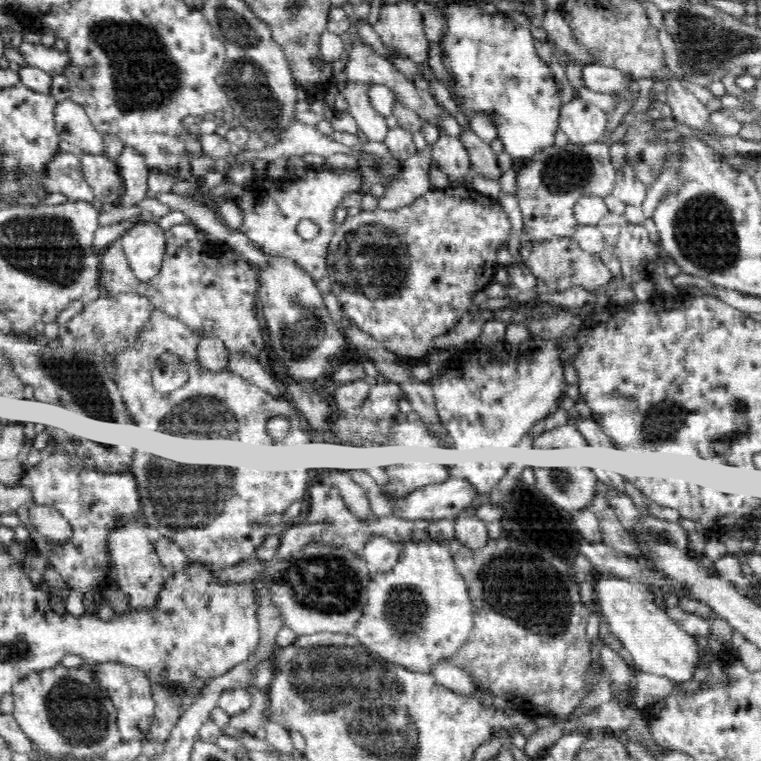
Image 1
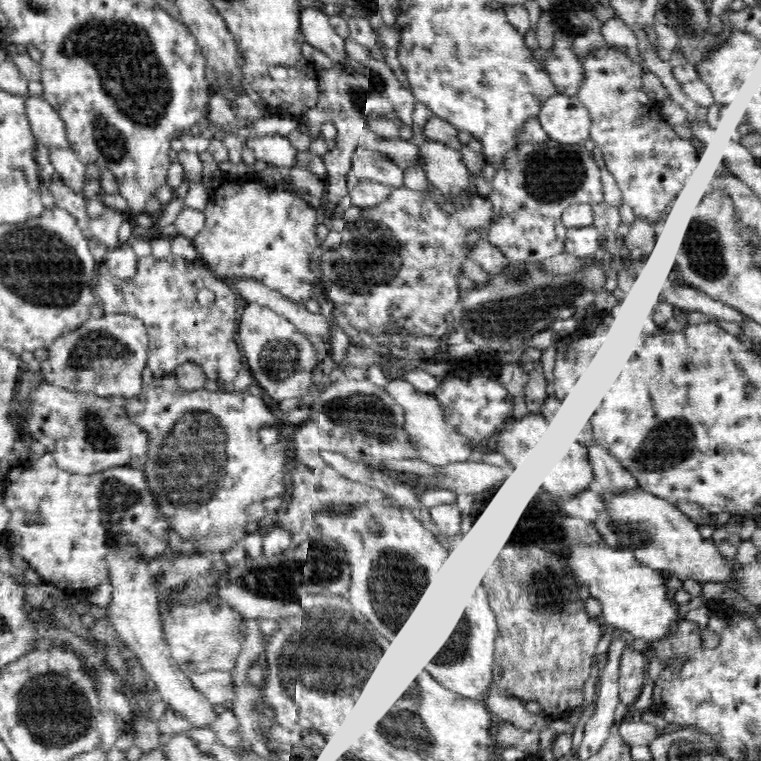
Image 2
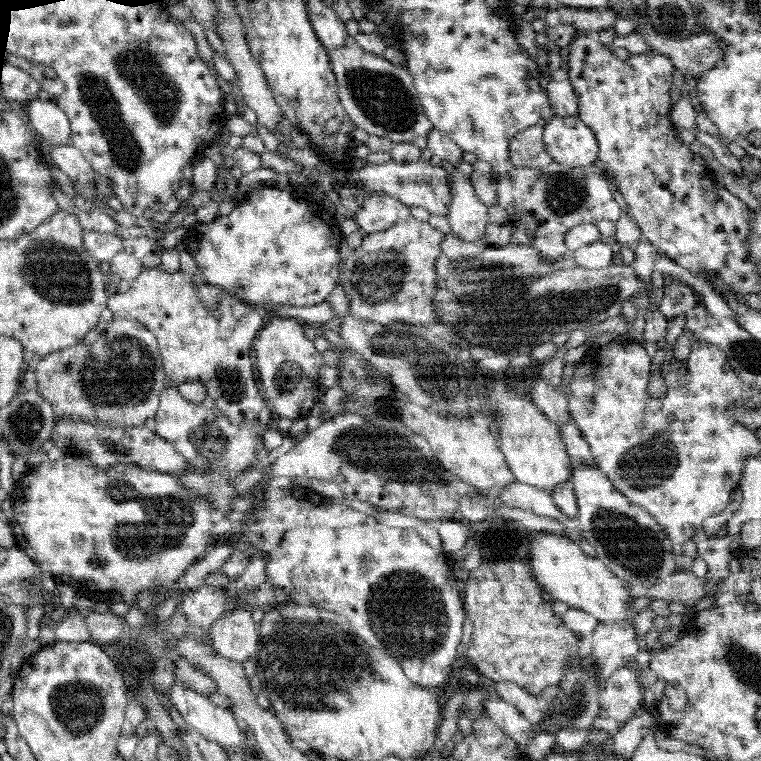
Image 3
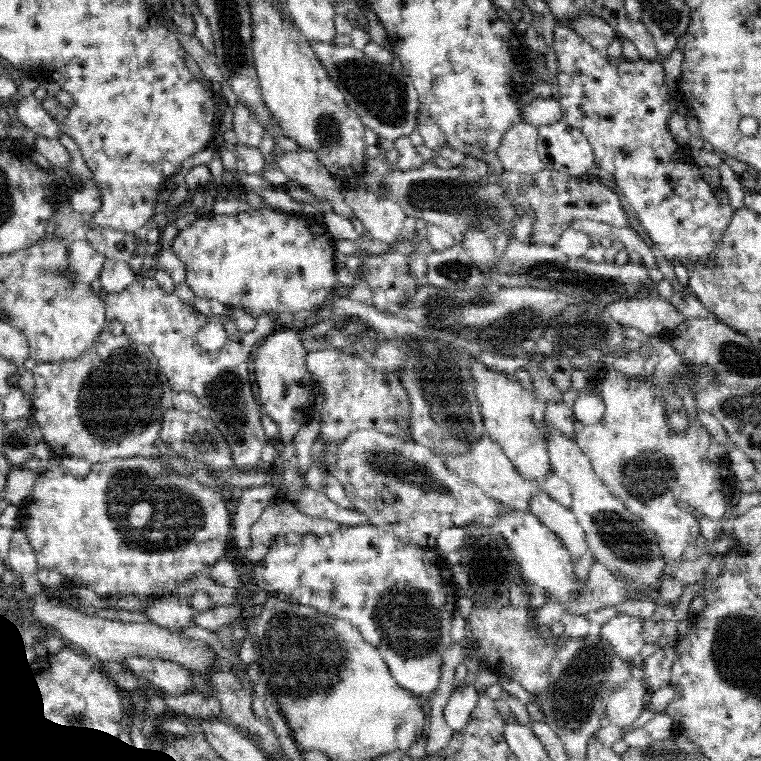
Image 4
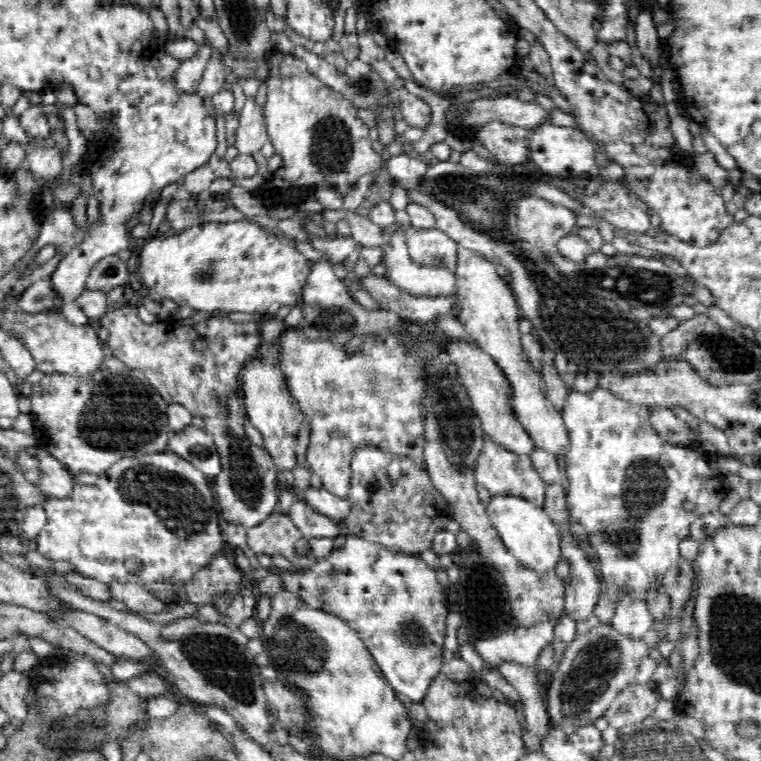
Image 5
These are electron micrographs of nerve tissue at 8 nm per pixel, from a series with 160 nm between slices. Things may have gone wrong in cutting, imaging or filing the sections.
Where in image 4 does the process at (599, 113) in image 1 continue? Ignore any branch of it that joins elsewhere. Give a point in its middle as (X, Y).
(562, 147)

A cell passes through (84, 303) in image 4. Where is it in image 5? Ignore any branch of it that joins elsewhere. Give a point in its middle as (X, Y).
(57, 347)

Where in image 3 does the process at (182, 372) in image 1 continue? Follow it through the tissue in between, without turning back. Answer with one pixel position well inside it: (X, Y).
(216, 348)

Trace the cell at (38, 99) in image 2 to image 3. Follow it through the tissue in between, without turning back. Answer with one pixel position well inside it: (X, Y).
(51, 122)

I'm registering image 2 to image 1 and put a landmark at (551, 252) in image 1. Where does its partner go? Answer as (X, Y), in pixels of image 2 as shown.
(542, 250)

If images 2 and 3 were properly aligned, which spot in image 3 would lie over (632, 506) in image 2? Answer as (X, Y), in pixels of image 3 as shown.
(619, 510)

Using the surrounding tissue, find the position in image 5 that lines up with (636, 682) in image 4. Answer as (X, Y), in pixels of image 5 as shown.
(638, 678)

